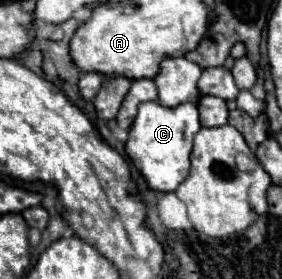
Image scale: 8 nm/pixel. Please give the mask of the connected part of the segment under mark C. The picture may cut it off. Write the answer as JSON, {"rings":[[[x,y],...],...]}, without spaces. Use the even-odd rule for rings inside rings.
{"rings":[[[157,100],[143,102],[129,130],[125,142],[125,152],[133,166],[141,172],[147,186],[159,192],[173,192],[189,174],[189,154],[193,146],[193,136],[201,128],[197,104],[185,102],[175,108],[161,106]]]}

